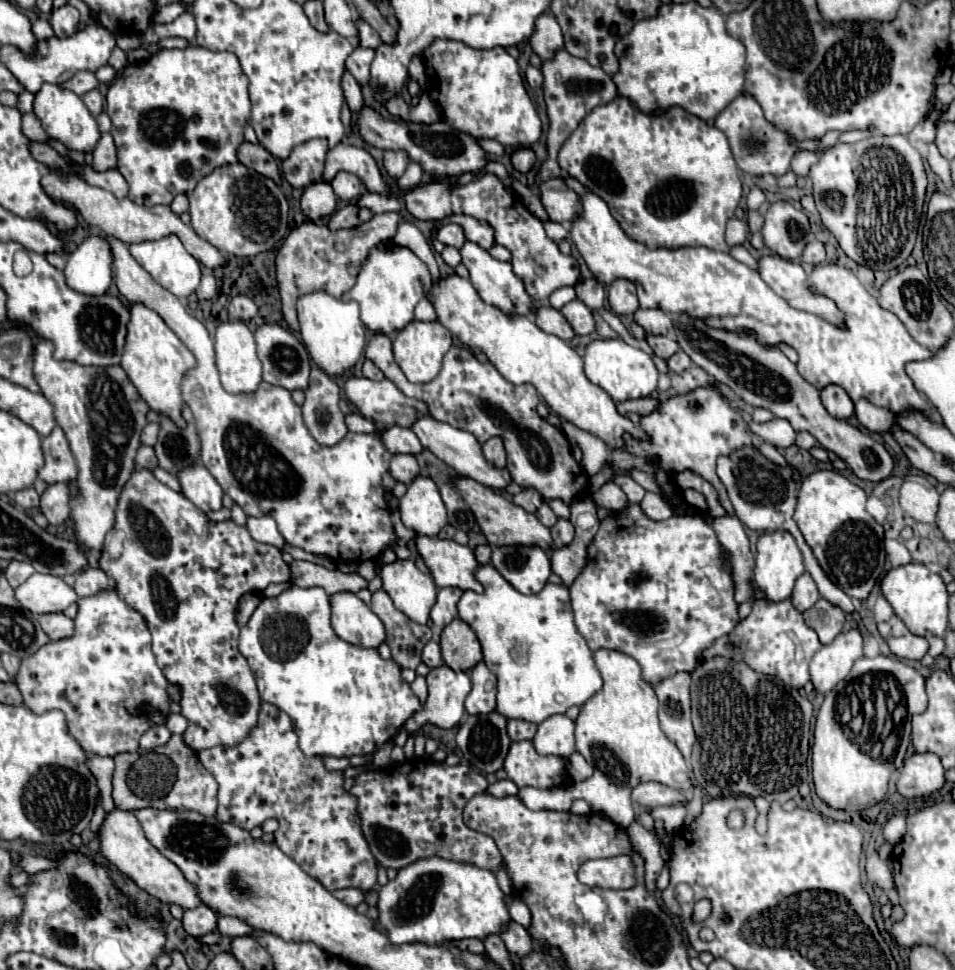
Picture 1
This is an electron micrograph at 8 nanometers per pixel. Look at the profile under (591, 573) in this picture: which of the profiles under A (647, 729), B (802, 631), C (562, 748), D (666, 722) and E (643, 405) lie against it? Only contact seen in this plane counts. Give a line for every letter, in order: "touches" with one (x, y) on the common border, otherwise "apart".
A: touches (631, 657)
B: touches (717, 639)
C: apart
D: touches (671, 675)
E: apart

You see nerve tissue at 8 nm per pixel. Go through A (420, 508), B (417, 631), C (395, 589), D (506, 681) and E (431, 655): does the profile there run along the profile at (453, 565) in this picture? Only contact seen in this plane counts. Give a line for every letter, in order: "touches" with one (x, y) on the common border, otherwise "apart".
A: touches (426, 535)
B: apart
C: touches (433, 580)
D: touches (479, 583)
E: apart

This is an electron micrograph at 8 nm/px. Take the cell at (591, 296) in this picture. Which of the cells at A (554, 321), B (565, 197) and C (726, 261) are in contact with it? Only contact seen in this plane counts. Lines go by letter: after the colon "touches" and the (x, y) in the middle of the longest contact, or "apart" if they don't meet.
A: apart
B: apart
C: touches (599, 281)

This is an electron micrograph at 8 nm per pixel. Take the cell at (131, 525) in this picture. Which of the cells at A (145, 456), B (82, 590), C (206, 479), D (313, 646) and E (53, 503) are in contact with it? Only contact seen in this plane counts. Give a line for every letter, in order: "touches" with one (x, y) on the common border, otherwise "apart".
A: touches (145, 468)
B: touches (106, 574)
C: touches (193, 503)
D: touches (248, 665)
E: apart

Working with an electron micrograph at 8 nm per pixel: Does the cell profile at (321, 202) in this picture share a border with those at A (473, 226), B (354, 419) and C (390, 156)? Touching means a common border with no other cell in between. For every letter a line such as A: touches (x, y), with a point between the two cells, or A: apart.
A: apart
B: apart
C: apart

